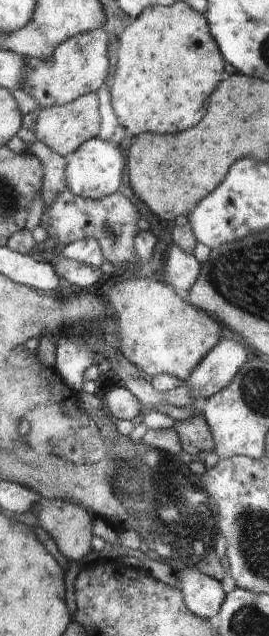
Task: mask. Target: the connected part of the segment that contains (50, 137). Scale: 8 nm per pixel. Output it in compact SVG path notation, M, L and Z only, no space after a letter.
M89 92L82 98L75 99L73 103L50 108L41 107L34 131L37 141L43 142L49 149L65 156L77 150L87 142L87 139L96 137L99 131L99 110L101 109L97 107L97 96L96 92Z

